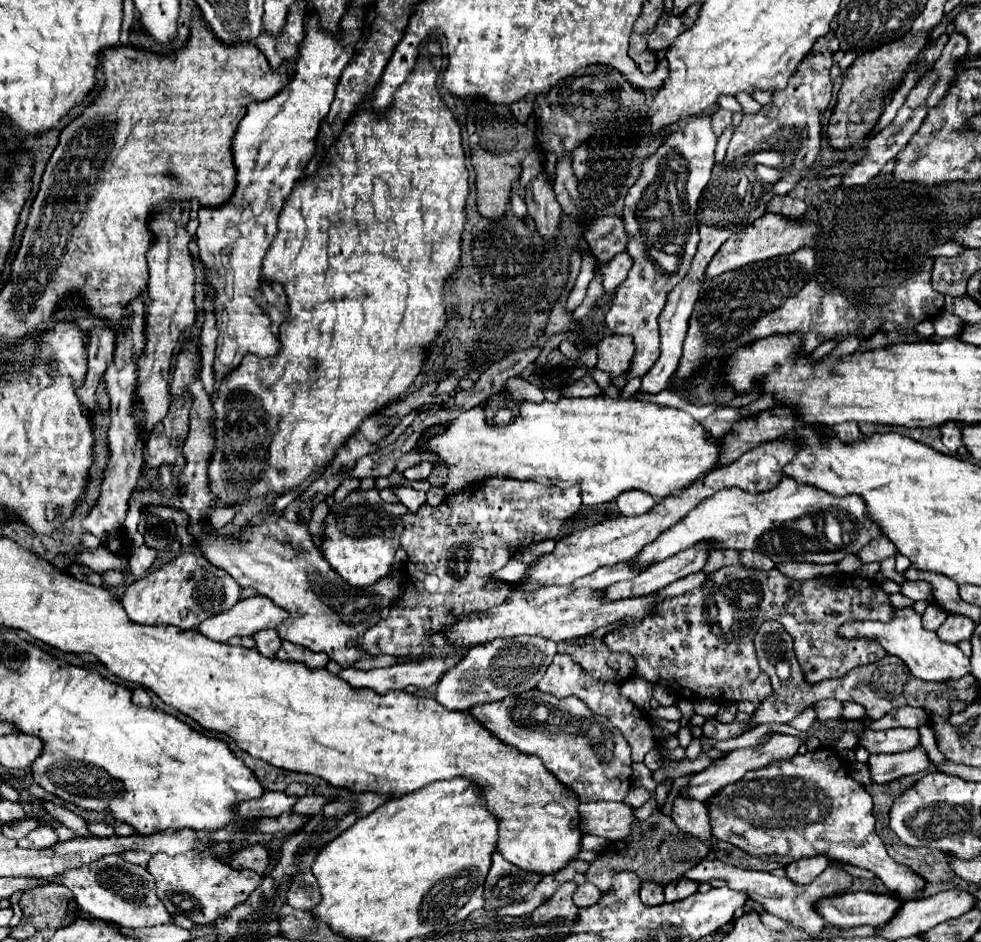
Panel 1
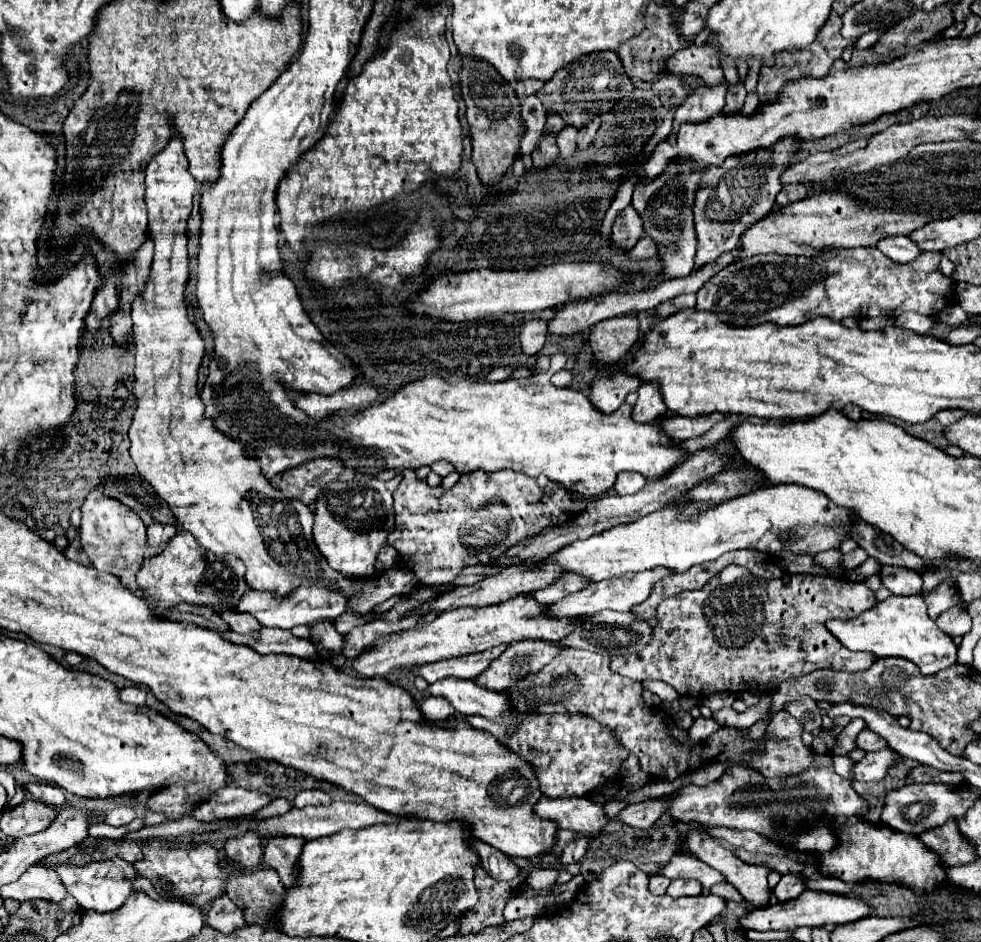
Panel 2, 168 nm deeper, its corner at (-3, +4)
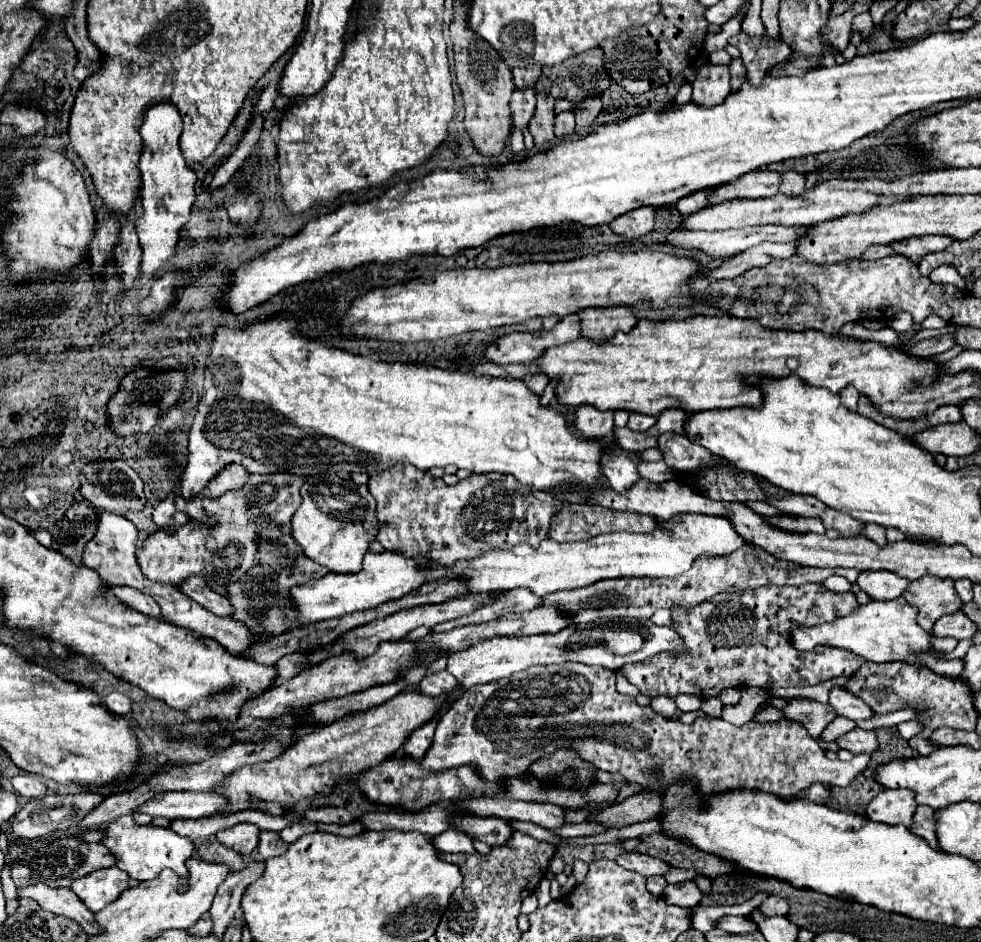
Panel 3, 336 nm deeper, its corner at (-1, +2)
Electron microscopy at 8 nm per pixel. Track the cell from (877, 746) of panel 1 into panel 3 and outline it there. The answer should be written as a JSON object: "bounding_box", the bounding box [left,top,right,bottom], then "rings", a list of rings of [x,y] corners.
{"bounding_box":[835,727,877,755],"rings":[[[855,727],[855,729],[849,731],[849,733],[845,733],[845,735],[839,737],[835,743],[837,743],[841,749],[851,751],[853,755],[861,755],[861,753],[871,755],[873,751],[877,751],[875,731],[865,731],[865,729],[859,729],[859,727]]]}

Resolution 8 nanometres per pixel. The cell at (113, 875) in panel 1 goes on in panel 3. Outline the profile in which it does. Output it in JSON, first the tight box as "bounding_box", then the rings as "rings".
{"bounding_box":[71,867,129,913],"rings":[[[117,867],[99,869],[73,881],[71,889],[91,911],[97,913],[129,889],[129,875]]]}

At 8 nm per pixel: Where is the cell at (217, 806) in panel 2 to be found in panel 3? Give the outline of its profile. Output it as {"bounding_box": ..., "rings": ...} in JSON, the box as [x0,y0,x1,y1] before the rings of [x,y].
{"bounding_box":[137,791,227,819],"rings":[[[165,791],[157,793],[149,803],[143,803],[137,811],[153,817],[163,815],[169,819],[201,819],[211,817],[223,809],[227,801],[217,793],[191,793],[191,791]]]}

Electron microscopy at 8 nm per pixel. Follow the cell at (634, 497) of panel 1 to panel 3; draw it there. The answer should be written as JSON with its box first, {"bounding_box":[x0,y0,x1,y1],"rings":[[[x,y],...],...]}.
{"bounding_box":[601,447,639,491],"rings":[[[609,447],[609,451],[601,455],[601,467],[603,475],[609,479],[609,485],[615,491],[625,491],[639,479],[637,459],[621,447]]]}

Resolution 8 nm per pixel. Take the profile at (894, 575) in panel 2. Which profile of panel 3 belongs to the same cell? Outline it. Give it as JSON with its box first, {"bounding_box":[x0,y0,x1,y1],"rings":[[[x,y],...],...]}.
{"bounding_box":[857,571,909,599],"rings":[[[863,571],[857,579],[861,591],[865,591],[871,599],[897,599],[909,585],[907,579],[899,575],[891,575],[889,571]]]}

